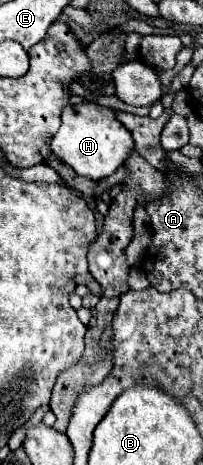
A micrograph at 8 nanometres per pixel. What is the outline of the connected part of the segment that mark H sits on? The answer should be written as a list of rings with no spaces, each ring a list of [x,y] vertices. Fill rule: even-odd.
[[[94,102],[66,106],[62,110],[62,126],[52,138],[52,152],[74,168],[78,176],[86,176],[94,182],[114,174],[132,150],[132,134],[122,122],[116,120],[116,114],[110,108],[98,106]]]

